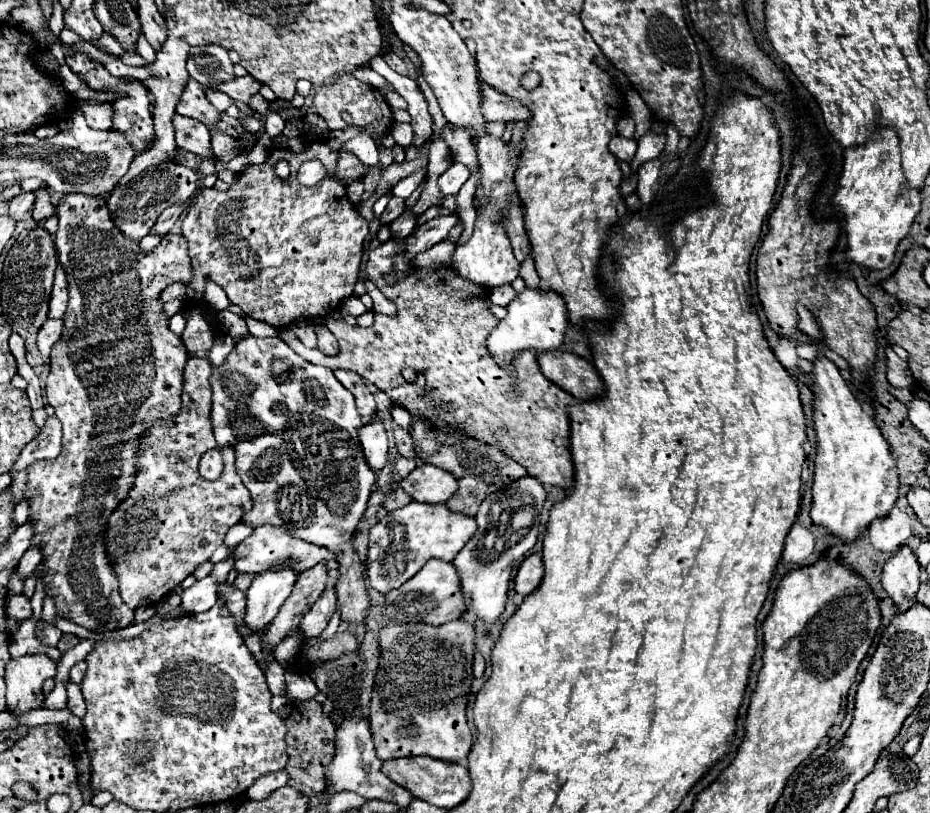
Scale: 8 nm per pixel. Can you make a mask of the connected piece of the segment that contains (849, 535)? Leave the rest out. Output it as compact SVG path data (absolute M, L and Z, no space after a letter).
M826 357L814 359L814 429L816 429L816 469L814 469L814 483L812 483L812 509L810 517L816 525L826 527L832 535L836 535L844 545L852 545L874 519L886 517L898 499L898 469L888 455L888 443L882 437L878 423L872 415L868 415L860 401L850 391L848 383L842 379L838 367L828 361Z

